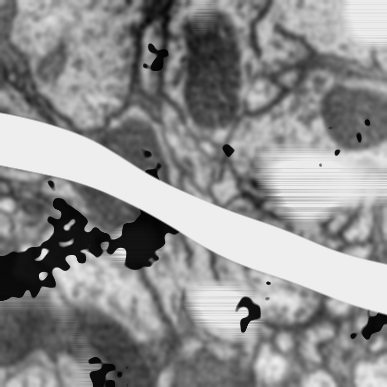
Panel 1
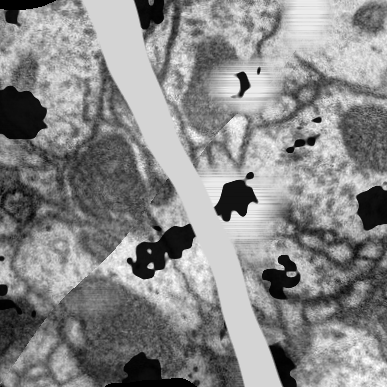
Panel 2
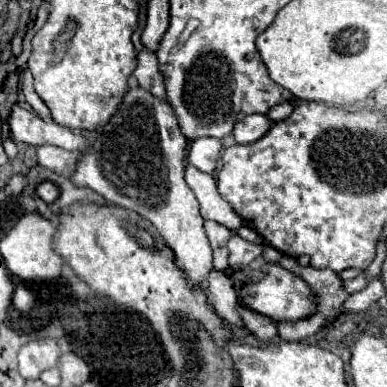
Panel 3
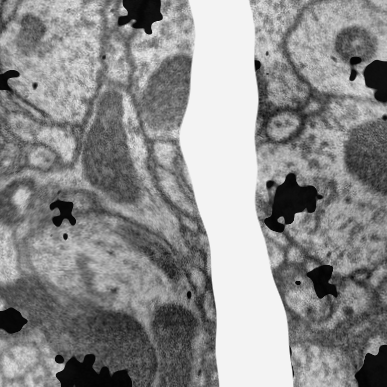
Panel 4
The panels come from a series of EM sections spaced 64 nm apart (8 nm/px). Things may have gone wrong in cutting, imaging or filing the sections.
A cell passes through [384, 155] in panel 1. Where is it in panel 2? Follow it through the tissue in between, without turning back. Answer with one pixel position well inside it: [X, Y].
[341, 160]

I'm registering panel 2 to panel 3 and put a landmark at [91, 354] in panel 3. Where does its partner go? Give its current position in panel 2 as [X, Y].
[85, 347]

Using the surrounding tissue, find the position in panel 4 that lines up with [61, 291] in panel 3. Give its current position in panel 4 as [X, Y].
[25, 292]

